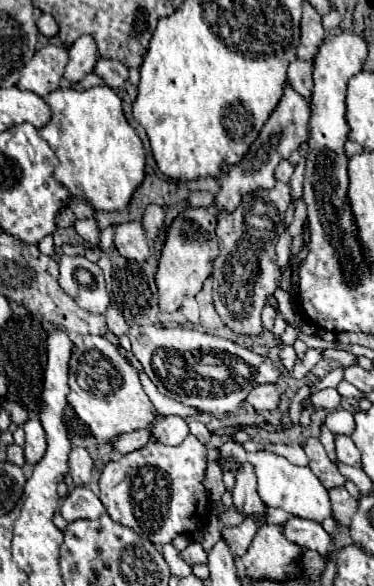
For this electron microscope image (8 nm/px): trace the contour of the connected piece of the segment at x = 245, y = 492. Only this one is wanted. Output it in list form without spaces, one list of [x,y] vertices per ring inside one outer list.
[[[241,464],[239,472],[235,474],[233,504],[239,510],[243,510],[247,516],[255,514],[259,526],[265,522],[261,518],[261,514],[263,514],[263,502],[261,502],[261,498],[257,494],[257,482],[255,482],[255,472],[253,472],[251,464]]]

